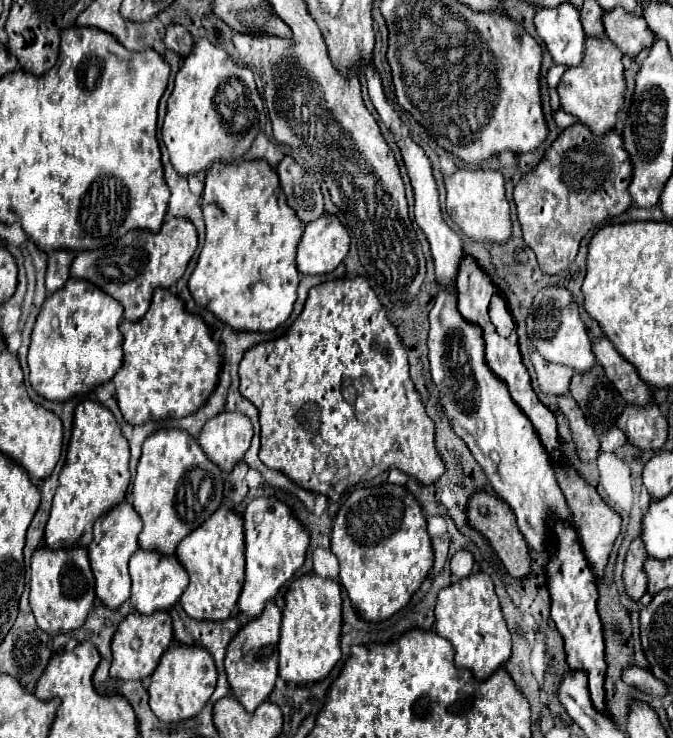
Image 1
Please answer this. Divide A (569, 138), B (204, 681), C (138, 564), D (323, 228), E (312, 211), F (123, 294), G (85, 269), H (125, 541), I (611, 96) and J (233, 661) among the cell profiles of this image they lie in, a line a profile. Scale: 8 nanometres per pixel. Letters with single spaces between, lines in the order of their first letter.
A
B
C
D
E
F G
H
I
J

